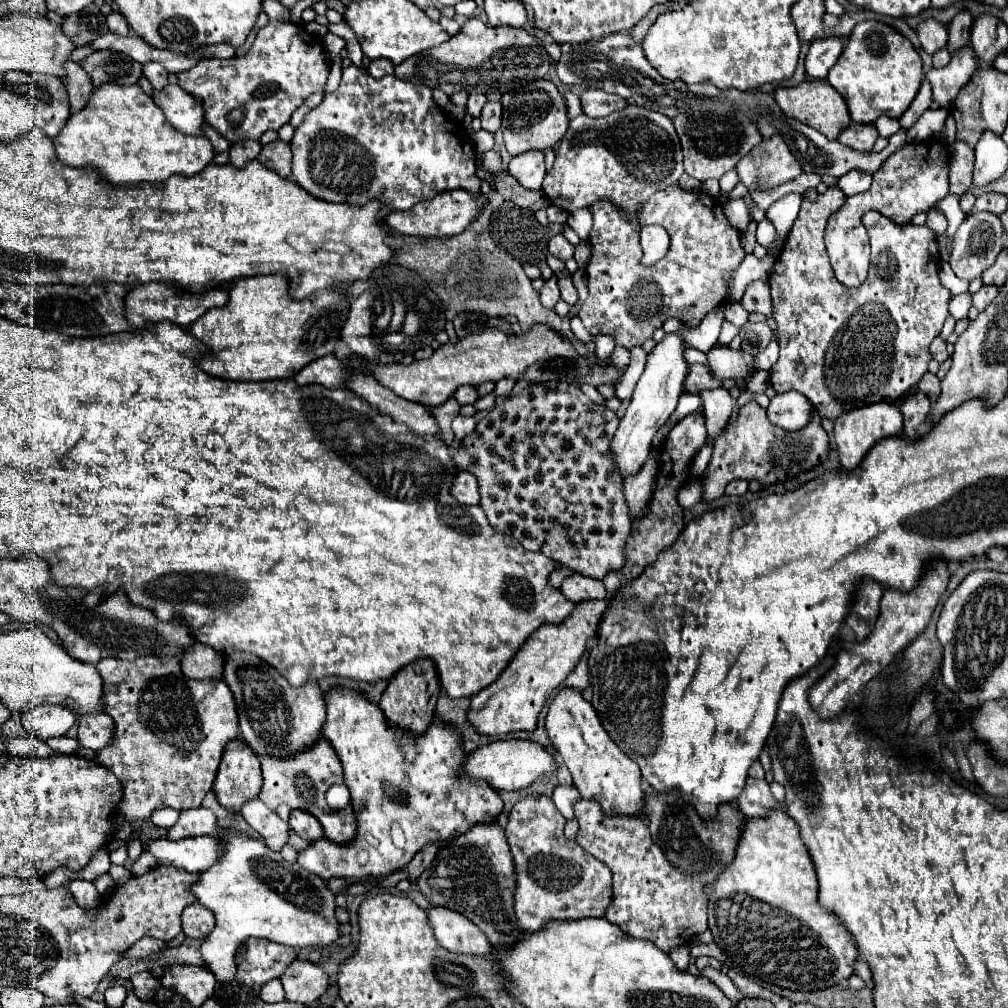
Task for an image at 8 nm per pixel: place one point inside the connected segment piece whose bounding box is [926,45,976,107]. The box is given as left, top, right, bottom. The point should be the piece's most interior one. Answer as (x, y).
(946, 83)

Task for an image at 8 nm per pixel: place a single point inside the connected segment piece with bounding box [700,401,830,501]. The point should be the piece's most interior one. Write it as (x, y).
(751, 448)

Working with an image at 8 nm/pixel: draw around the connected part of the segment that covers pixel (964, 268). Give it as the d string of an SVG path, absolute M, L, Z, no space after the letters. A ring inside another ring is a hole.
M974 213L974 215L966 217L954 235L952 253L950 253L950 261L948 261L952 271L956 273L956 277L966 279L966 281L978 279L996 261L996 257L1004 249L1002 233L1004 233L1004 227L1002 227L1000 219L992 213Z

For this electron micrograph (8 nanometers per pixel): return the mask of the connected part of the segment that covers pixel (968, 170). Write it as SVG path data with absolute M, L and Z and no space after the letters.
M954 141L950 153L950 193L962 195L972 185L972 165L974 165L974 149L968 149L964 141Z

